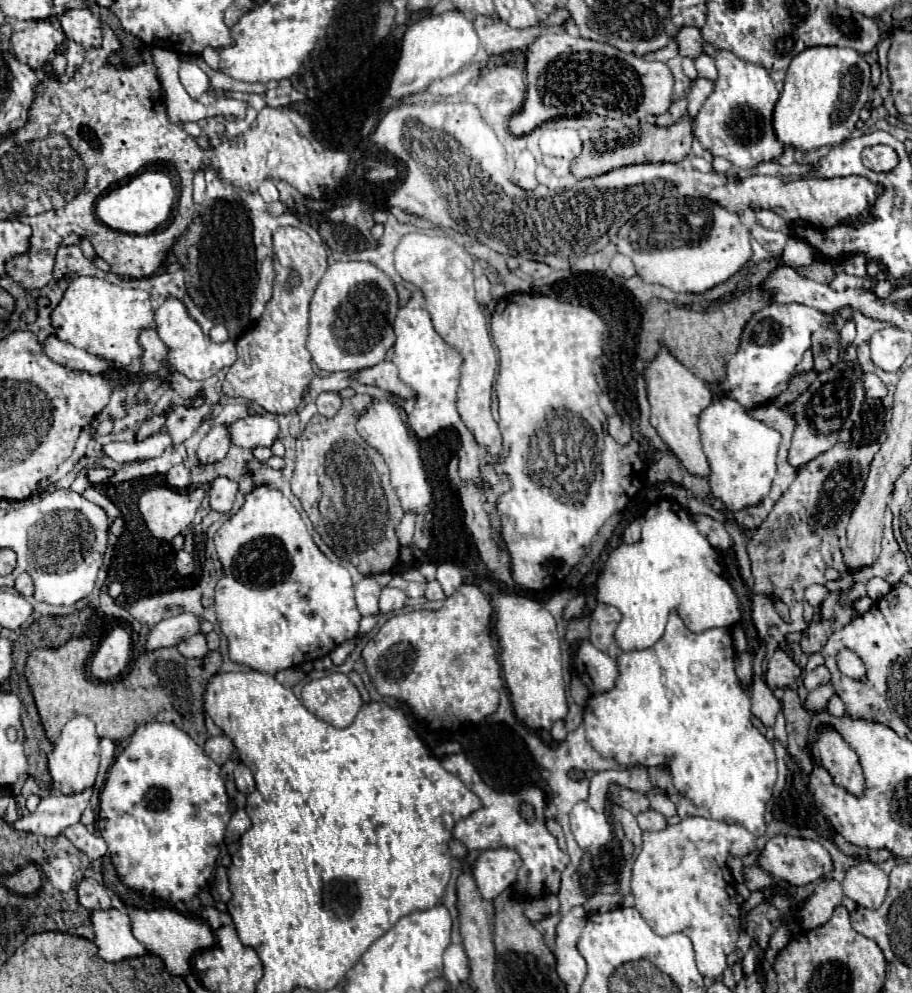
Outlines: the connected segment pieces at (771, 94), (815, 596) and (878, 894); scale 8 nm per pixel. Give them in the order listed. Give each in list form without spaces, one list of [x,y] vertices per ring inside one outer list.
[[[719,49],[713,59],[719,71],[719,79],[715,81],[713,93],[707,97],[695,117],[695,137],[699,139],[705,151],[729,159],[739,169],[749,169],[761,161],[777,159],[783,151],[783,145],[775,137],[771,117],[773,107],[779,99],[779,91],[775,89],[775,83],[769,77],[767,69],[743,61],[731,51],[723,49]]]
[[[811,585],[805,589],[805,599],[813,605],[813,607],[819,607],[829,595],[829,589],[825,585]]]
[[[861,861],[853,865],[845,879],[843,879],[843,891],[849,899],[853,899],[859,907],[877,909],[887,893],[889,877],[871,861]]]

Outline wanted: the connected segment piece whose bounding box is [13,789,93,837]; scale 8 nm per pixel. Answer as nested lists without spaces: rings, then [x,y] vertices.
[[[91,789],[77,793],[77,795],[63,795],[63,793],[51,793],[49,797],[41,799],[35,813],[21,817],[13,823],[17,831],[27,833],[41,833],[45,837],[61,835],[69,825],[77,823],[85,807],[89,805]]]

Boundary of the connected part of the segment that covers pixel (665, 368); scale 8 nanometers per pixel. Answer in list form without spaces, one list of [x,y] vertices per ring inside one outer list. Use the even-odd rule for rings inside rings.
[[[665,347],[659,351],[655,361],[647,365],[645,379],[647,379],[647,397],[651,403],[651,425],[665,441],[669,451],[683,463],[683,467],[689,473],[697,477],[707,477],[709,463],[701,449],[697,423],[699,423],[701,411],[707,405],[711,405],[713,391],[699,377],[695,377],[687,367],[683,367]]]

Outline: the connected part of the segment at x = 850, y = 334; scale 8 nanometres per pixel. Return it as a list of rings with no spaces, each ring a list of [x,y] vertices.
[[[847,320],[845,325],[843,325],[843,329],[841,329],[841,343],[839,343],[839,347],[841,347],[841,349],[847,349],[847,347],[853,343],[853,339],[855,339],[853,325],[855,324],[852,320]]]

